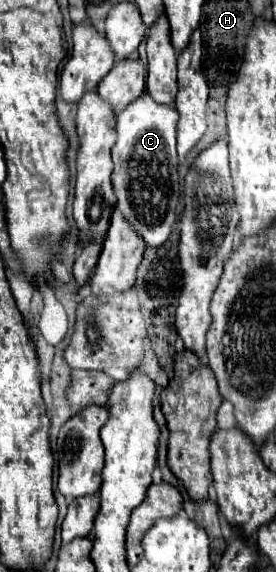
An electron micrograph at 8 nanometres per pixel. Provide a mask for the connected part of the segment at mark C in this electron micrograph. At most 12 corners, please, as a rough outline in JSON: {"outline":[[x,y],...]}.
{"outline":[[174,107],[116,117],[116,209],[160,247],[176,223]]}

